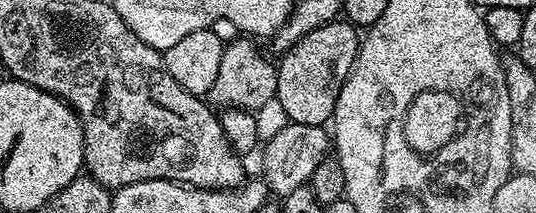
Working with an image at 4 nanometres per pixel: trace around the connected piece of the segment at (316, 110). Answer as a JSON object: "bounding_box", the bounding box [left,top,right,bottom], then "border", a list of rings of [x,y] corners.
{"bounding_box":[275,21,359,127],"border":[[[334,21],[323,25],[319,29],[315,29],[311,33],[307,33],[307,37],[303,37],[296,43],[294,47],[289,48],[288,51],[284,52],[280,56],[279,62],[277,63],[277,97],[275,100],[276,106],[281,106],[281,111],[286,116],[284,117],[290,123],[298,123],[299,125],[315,125],[316,127],[325,127],[326,124],[332,120],[333,110],[335,105],[339,101],[339,93],[341,92],[341,86],[345,84],[345,78],[349,76],[349,71],[353,67],[353,62],[357,56],[357,48],[359,46],[359,31],[358,28],[354,27],[352,23],[348,21]]]}

